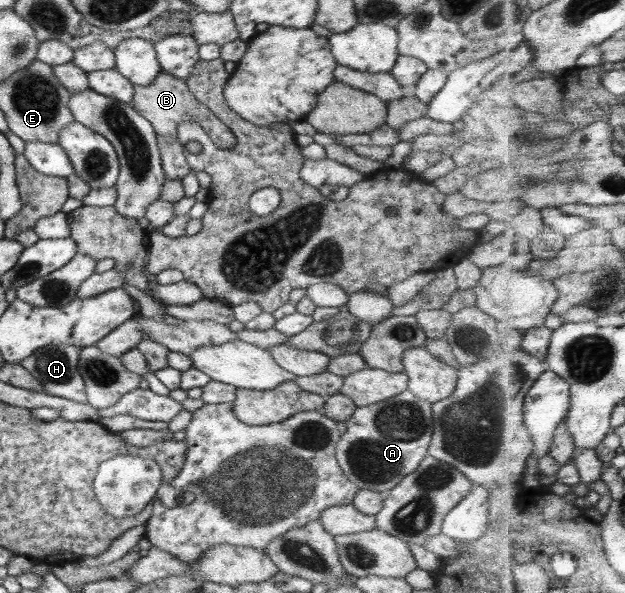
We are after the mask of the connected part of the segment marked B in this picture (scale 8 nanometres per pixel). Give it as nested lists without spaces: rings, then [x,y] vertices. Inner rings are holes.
[[[161,70],[153,82],[147,86],[133,85],[133,92],[132,108],[149,121],[155,130],[166,179],[182,180],[191,173],[185,153],[183,153],[184,148],[178,140],[177,130],[181,122],[195,122],[218,148],[227,150],[236,144],[233,132],[215,114],[211,113],[211,110],[208,110],[203,103],[195,98],[183,79]]]

